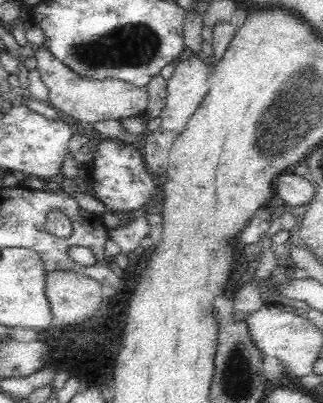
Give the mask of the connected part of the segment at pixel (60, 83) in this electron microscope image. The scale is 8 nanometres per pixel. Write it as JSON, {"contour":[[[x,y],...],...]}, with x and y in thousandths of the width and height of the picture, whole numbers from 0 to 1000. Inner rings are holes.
{"contour":[[[133,117],[108,134],[115,176],[139,216],[152,223],[149,258],[189,288],[257,313],[288,313],[313,300],[372,300],[399,290],[443,290],[464,256],[458,223],[449,213],[418,213],[381,201],[257,196],[220,179]]]}

